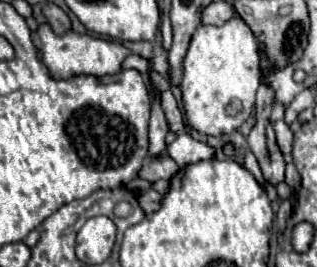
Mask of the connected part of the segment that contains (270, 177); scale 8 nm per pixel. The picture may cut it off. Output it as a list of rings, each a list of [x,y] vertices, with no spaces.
[[[261,83],[261,87],[257,91],[257,103],[255,103],[257,123],[251,129],[247,141],[261,165],[265,181],[271,185],[277,185],[277,183],[285,181],[285,161],[283,161],[283,153],[279,151],[279,147],[275,143],[273,125],[269,123],[273,103],[275,103],[273,91],[265,83]]]

